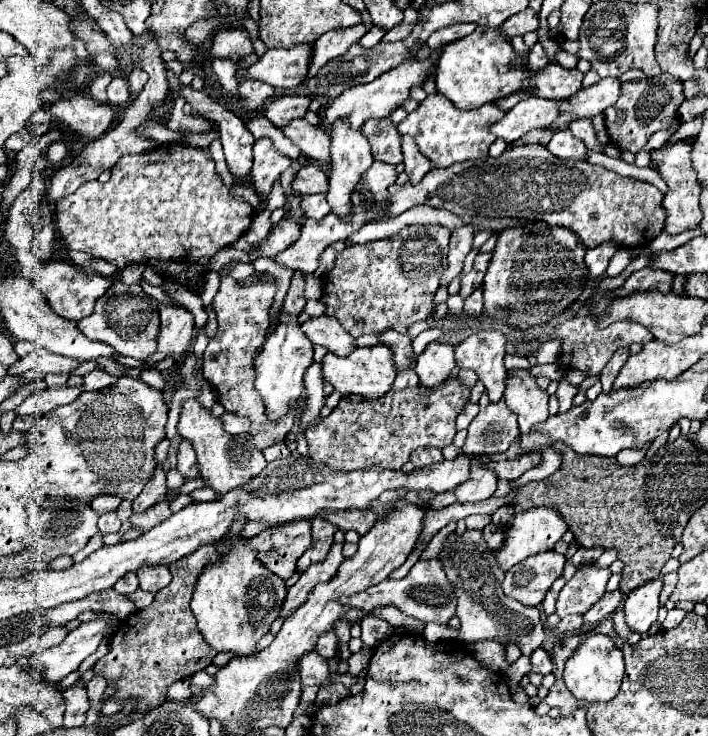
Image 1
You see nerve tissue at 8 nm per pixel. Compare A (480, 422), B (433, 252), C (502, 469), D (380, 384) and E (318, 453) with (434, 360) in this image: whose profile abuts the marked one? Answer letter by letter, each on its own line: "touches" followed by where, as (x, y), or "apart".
A: apart
B: apart
C: apart
D: apart
E: touches (432, 387)

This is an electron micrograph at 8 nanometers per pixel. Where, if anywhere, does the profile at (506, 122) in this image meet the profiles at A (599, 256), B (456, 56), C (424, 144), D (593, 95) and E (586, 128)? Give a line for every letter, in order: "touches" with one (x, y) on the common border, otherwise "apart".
A: apart
B: touches (544, 98)
C: touches (494, 123)
D: touches (555, 115)
E: apart

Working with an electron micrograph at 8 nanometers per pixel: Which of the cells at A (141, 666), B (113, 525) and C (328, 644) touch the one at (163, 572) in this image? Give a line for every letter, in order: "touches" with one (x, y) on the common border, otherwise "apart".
A: touches (170, 580)
B: apart
C: apart

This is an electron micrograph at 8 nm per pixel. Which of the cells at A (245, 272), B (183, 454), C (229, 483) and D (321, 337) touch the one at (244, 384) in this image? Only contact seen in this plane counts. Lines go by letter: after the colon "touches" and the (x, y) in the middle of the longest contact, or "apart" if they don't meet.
A: touches (235, 279)
B: apart
C: touches (252, 442)
D: apart

